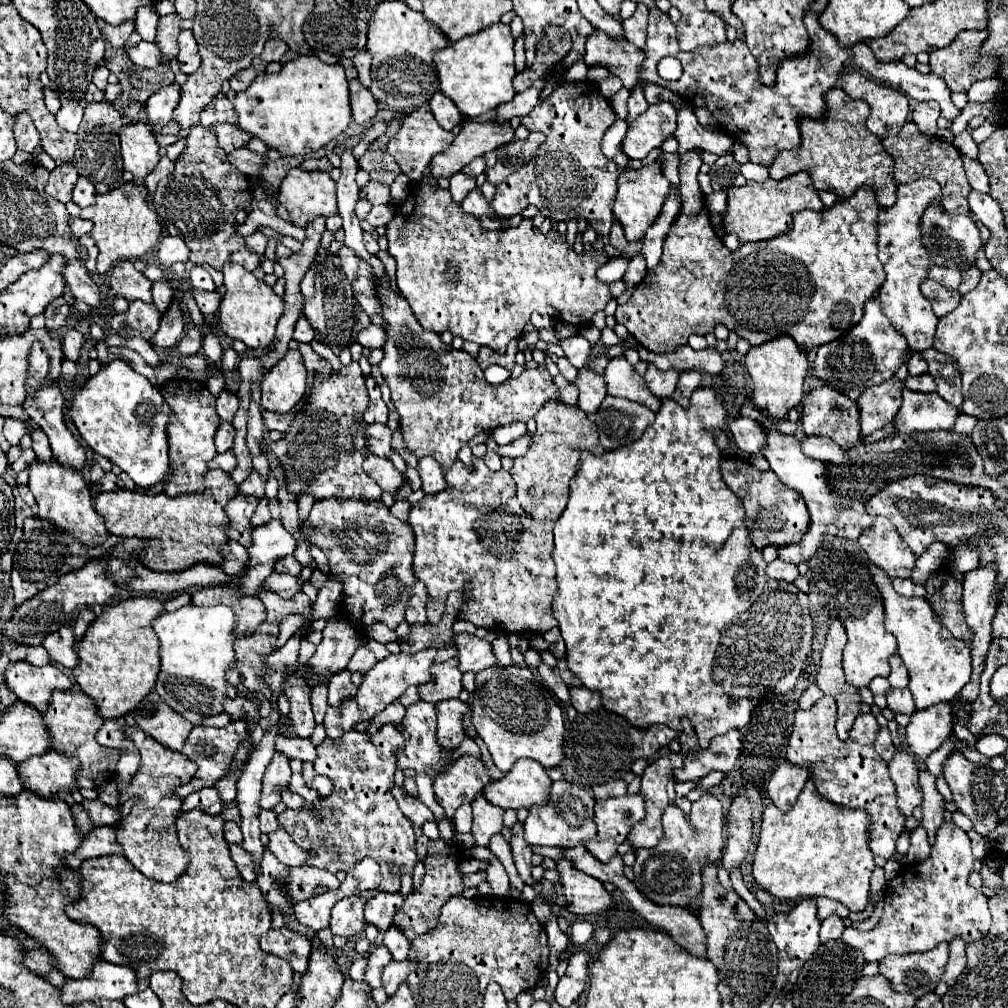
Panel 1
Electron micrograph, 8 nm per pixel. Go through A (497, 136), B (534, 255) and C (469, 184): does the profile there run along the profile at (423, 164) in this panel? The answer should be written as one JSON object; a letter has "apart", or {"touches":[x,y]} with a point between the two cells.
{"A":{"touches":[440,153]},"B":{"touches":[421,178]},"C":"apart"}

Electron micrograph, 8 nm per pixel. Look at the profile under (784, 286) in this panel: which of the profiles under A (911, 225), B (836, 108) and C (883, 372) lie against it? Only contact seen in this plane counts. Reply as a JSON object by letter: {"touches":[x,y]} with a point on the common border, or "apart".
{"A":{"touches":[877,253]},"B":{"touches":[858,190]},"C":{"touches":[851,327]}}

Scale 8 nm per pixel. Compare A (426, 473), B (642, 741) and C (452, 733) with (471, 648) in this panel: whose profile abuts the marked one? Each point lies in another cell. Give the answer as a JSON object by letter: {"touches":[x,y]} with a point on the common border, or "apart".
{"A":"apart","B":"apart","C":"apart"}

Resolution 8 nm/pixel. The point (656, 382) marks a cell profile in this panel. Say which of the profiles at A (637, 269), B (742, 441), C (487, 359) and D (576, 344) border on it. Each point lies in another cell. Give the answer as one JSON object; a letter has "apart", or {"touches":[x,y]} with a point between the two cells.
{"A":"apart","B":"apart","C":"apart","D":"apart"}

